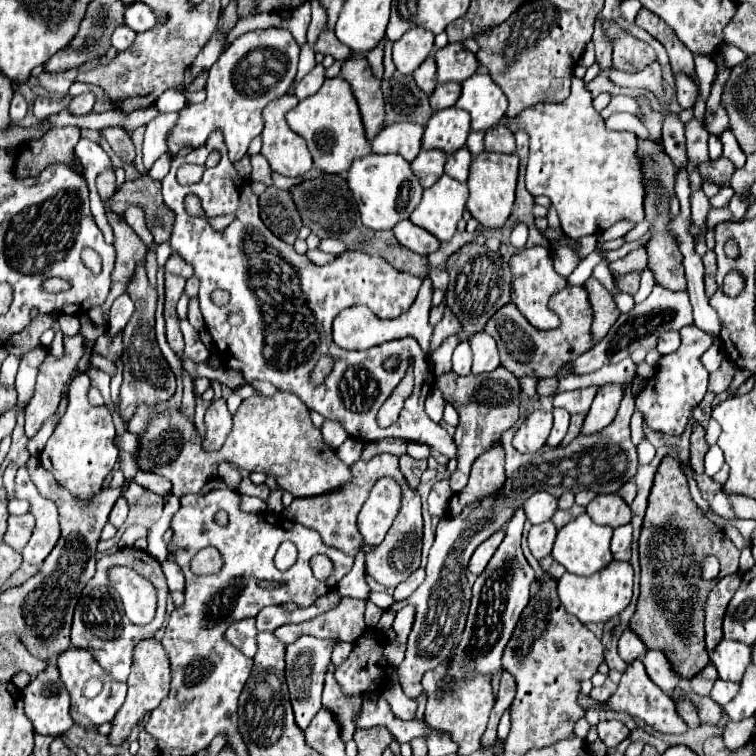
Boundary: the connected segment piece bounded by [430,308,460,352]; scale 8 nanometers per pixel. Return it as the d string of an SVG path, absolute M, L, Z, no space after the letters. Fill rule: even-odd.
M446 308L442 320L440 320L440 322L436 324L436 328L434 328L434 336L432 336L432 340L430 340L430 352L434 352L448 336L458 334L458 328L460 328L458 320L454 320L454 316L450 316L450 310Z

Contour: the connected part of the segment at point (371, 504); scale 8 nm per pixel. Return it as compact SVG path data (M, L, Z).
M380 478L357 516L357 527L370 546L378 546L402 506L402 488L392 478Z

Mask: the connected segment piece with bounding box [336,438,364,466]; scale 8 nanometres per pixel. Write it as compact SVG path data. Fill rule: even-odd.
M348 438L340 448L336 448L336 452L338 452L342 458L346 458L346 464L348 464L348 466L352 466L354 462L358 462L358 460L360 460L362 448L364 448L364 442L356 440L356 442L352 444L352 440Z

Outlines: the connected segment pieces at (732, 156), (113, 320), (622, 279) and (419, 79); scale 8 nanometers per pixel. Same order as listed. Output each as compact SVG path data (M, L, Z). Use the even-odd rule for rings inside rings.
M726 132L726 136L720 136L720 140L724 144L724 156L734 164L734 168L742 168L746 162L746 155L734 138L734 134Z
M129 296L116 298L112 304L112 310L110 310L110 322L108 322L108 332L106 332L110 340L114 340L122 332L124 324L130 320L132 312L134 312L134 302Z
M630 272L630 274L624 274L624 276L614 276L614 282L616 282L616 288L620 292L634 294L638 290L638 284L640 284L640 272Z
M434 52L424 60L424 64L420 64L416 68L416 72L412 74L412 78L416 80L418 88L426 94L432 94L434 92L434 86L436 86L436 62L434 62Z

